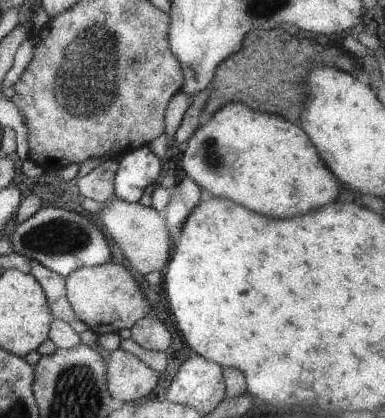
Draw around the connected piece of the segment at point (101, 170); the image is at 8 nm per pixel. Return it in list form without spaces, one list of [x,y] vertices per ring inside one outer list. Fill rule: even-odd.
[[[102,160],[76,181],[77,191],[87,201],[105,202],[114,194],[113,181],[117,162]]]

